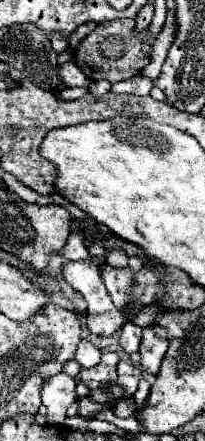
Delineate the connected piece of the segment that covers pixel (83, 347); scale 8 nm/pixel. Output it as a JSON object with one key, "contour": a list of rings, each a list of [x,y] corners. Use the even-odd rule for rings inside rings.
{"contour":[[[83,340],[83,342],[79,342],[75,360],[77,360],[83,368],[93,368],[93,366],[97,366],[97,362],[101,360],[101,350],[97,350],[91,342]]]}

